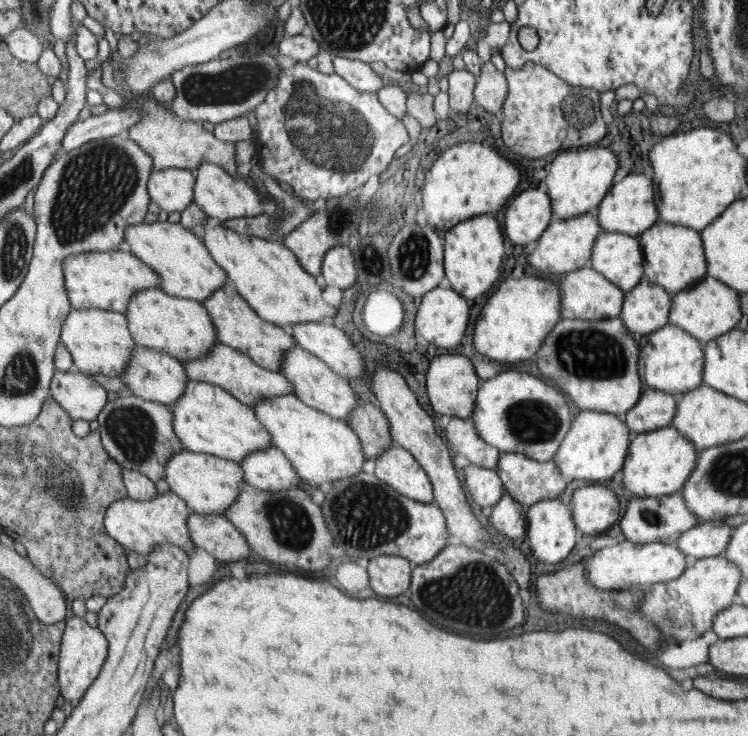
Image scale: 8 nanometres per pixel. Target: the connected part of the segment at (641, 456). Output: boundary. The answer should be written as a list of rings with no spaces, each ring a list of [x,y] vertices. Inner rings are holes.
[[[672,426],[638,434],[634,437],[625,467],[622,468],[623,488],[636,497],[660,497],[682,491],[696,467],[698,454],[692,441]]]

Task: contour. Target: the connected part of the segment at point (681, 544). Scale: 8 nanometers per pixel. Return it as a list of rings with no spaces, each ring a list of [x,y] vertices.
[[[726,520],[703,521],[677,539],[677,547],[692,558],[708,559],[724,552],[732,536]]]

